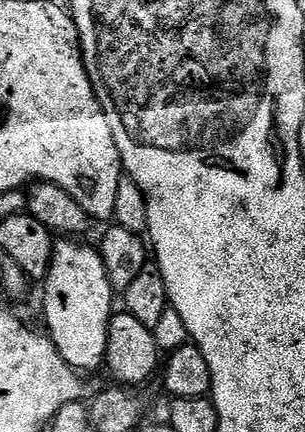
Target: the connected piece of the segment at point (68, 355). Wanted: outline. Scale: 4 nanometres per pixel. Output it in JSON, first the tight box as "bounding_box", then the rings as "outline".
{"bounding_box":[42,240,114,370],"outline":[[[60,240],[52,247],[52,263],[48,275],[42,283],[44,289],[44,322],[46,333],[58,348],[62,360],[70,364],[73,370],[96,370],[105,365],[106,348],[108,347],[108,326],[112,322],[114,307],[112,297],[114,291],[106,276],[106,264],[102,264],[102,256],[95,245],[87,246],[84,240]]]}

